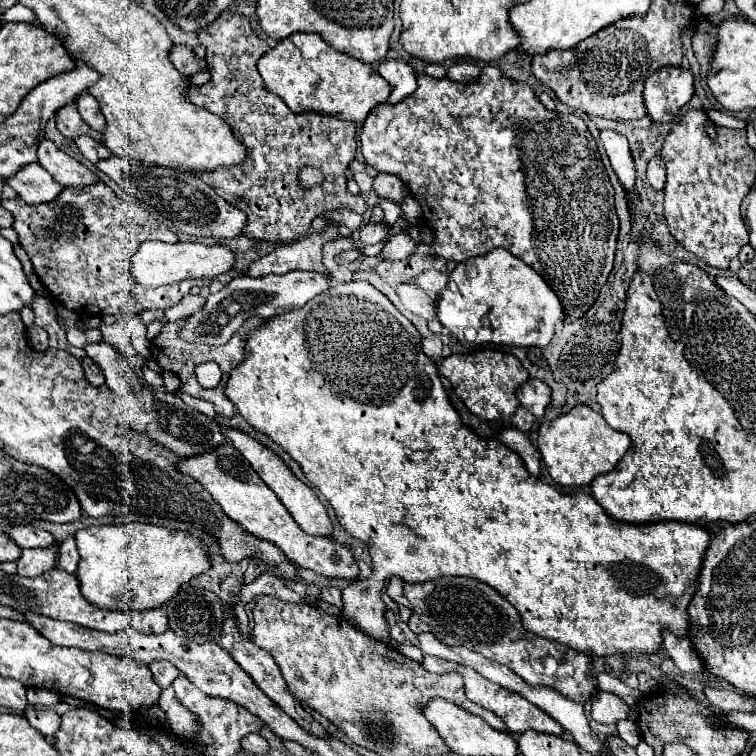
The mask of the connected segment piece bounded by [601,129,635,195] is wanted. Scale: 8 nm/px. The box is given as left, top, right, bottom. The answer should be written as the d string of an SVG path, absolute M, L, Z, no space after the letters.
M603 129L601 131L601 141L603 141L603 147L605 147L607 155L609 155L611 167L615 169L615 173L621 179L627 193L631 195L633 185L635 185L635 165L633 165L633 157L631 157L627 139L623 135L615 133L615 131Z

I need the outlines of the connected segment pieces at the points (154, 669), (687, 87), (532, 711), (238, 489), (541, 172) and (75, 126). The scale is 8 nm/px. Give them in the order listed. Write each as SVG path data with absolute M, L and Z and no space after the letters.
M153 661L149 669L153 673L153 681L157 681L161 689L167 689L179 675L179 669L173 667L169 661Z
M663 67L645 81L645 109L655 125L669 125L695 93L693 75L683 67Z
M429 655L423 657L423 667L429 673L437 673L437 675L443 675L443 673L449 673L449 671L461 673L461 677L465 679L465 695L467 695L467 699L471 699L473 703L477 703L477 705L493 711L495 715L499 715L505 721L505 725L509 729L513 729L513 733L525 733L527 729L533 729L533 731L539 731L539 733L549 733L549 735L563 735L561 725L557 725L557 721L553 721L553 717L549 717L545 711L541 711L533 703L525 701L519 693L513 693L513 691L509 691L505 687L499 687L497 683L491 683L489 679L481 677L479 673L475 673L469 667L461 667L461 665L455 665L455 663L437 659L437 657L429 657Z
M231 443L221 445L221 449L217 447L213 453L203 453L191 459L179 459L179 471L197 479L221 505L221 509L229 517L233 517L233 521L241 521L241 525L249 533L275 543L295 565L329 579L353 581L359 577L359 567L355 563L351 547L337 543L331 537L307 535L295 523L287 507L279 501L279 497L267 487L267 483L263 483L263 479L251 469L249 461Z
M487 65L483 67L481 75L471 81L471 83L455 83L451 79L433 79L429 75L419 75L417 77L417 91L413 95L409 95L405 101L391 105L391 103L381 103L377 105L369 117L363 121L363 129L361 129L361 153L367 161L367 165L371 165L375 171L379 173L393 173L397 177L401 177L413 197L419 201L421 211L423 211L423 221L435 231L435 241L431 243L431 251L439 257L445 259L455 259L455 261L467 261L471 257L483 255L489 249L495 247L503 247L509 253L513 253L515 257L519 257L521 261L525 261L529 267L533 267L549 285L551 289L557 293L557 297L563 301L563 311L565 311L565 319L569 323L585 323L585 335L591 339L591 359L587 359L587 365L581 365L581 369L577 371L563 371L561 381L567 387L567 409L575 407L575 405L589 405L591 409L597 411L597 383L611 373L615 357L619 353L619 329L621 329L621 317L623 317L623 309L625 309L625 293L627 287L631 283L631 273L623 273L621 279L617 281L609 281L609 275L613 271L613 261L615 261L615 251L617 251L617 237L619 237L619 219L615 213L615 205L613 205L613 187L609 185L609 177L607 171L601 163L601 155L597 151L595 139L591 137L585 121L579 115L561 115L557 111L547 111L537 95L533 95L531 87L525 83L515 83L509 81L507 77L501 75L501 71L495 65Z
M65 105L61 107L57 113L55 113L55 123L57 123L57 129L63 137L69 137L69 139L77 139L81 135L89 135L97 141L101 141L101 133L93 131L83 119L81 115L77 113L77 107L75 105Z

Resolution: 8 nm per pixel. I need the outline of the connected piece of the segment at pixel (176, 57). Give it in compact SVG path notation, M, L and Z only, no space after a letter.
M175 45L173 51L171 51L171 59L173 59L173 65L183 73L183 75L195 75L203 69L207 69L207 61L195 57L193 49L187 47L187 45Z

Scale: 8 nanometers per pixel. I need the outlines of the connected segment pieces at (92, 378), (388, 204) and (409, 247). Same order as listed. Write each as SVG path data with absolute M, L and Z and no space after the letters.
M85 357L81 363L83 363L85 379L89 381L89 385L103 385L103 373L101 373L101 367L99 367L97 363L93 363L89 357Z
M379 197L379 205L385 211L385 221L387 223L395 223L397 219L401 219L401 205L399 203L395 203L391 199L385 199L385 197Z
M399 231L393 237L389 237L389 241L385 243L385 247L381 249L381 253L377 255L381 261L397 261L397 259L405 259L415 251L415 241L411 241L407 231Z

